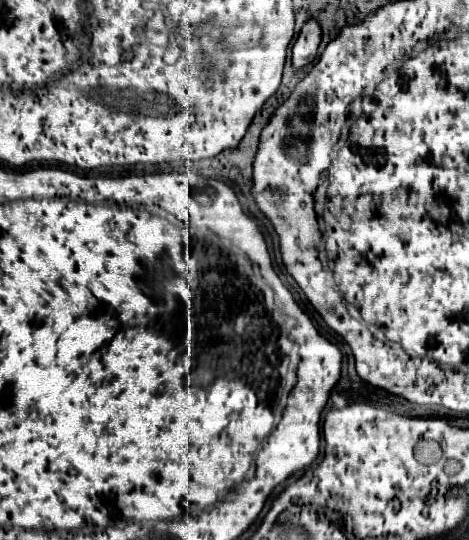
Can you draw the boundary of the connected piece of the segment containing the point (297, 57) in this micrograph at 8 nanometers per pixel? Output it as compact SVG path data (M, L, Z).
M308 20L292 48L292 66L302 68L316 60L318 44L320 44L320 26L316 20Z

